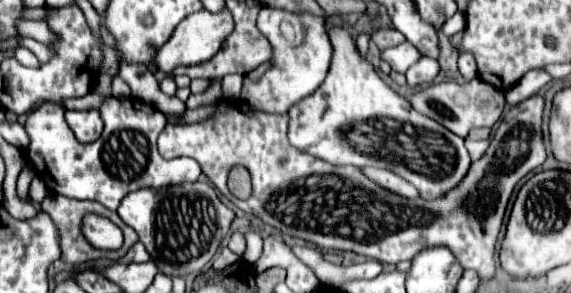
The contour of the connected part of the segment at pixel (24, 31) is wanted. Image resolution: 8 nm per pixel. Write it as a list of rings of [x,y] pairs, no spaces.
[[[20,21],[18,23],[18,33],[22,37],[36,39],[44,45],[48,45],[48,41],[56,41],[56,37],[52,37],[52,29],[48,29],[48,25],[44,21]]]

